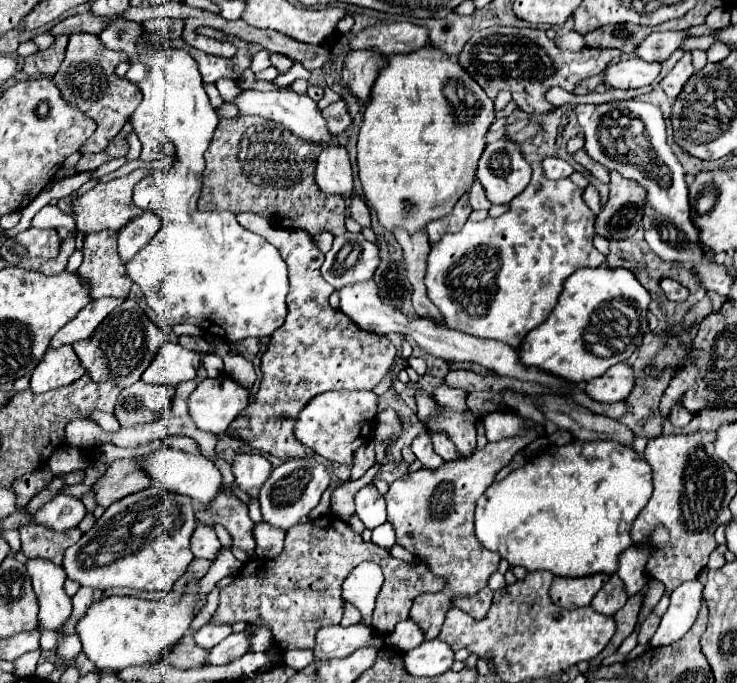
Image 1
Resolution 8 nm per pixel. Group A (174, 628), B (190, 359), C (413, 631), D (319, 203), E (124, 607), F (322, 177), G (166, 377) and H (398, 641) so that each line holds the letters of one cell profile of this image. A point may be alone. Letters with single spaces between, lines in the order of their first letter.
A E
B G
C H
D
F

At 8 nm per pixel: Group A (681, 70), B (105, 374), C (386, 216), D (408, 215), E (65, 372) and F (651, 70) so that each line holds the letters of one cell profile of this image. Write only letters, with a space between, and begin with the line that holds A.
A
B
C D
E
F

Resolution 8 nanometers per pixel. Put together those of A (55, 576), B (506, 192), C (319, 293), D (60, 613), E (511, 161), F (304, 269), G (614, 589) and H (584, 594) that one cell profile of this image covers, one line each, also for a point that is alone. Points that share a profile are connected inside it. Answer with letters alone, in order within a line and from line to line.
A D
B E
C F
G
H

